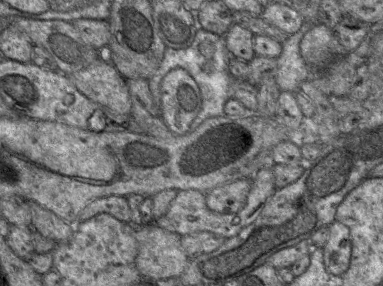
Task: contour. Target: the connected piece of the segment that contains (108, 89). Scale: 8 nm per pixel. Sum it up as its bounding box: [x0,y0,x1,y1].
[67,50,131,114]

